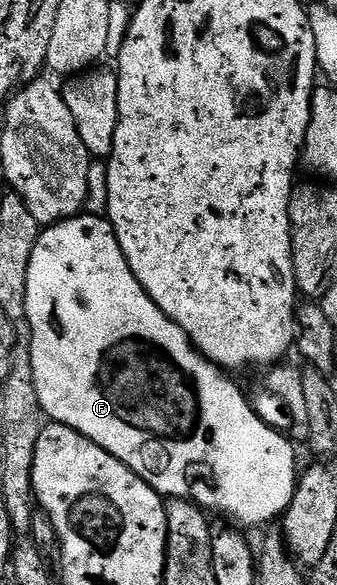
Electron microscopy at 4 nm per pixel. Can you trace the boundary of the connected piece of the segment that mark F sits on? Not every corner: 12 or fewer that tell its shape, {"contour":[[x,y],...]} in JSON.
{"contour":[[107,217],[26,276],[51,421],[165,499],[281,517],[296,450],[138,284]]}

